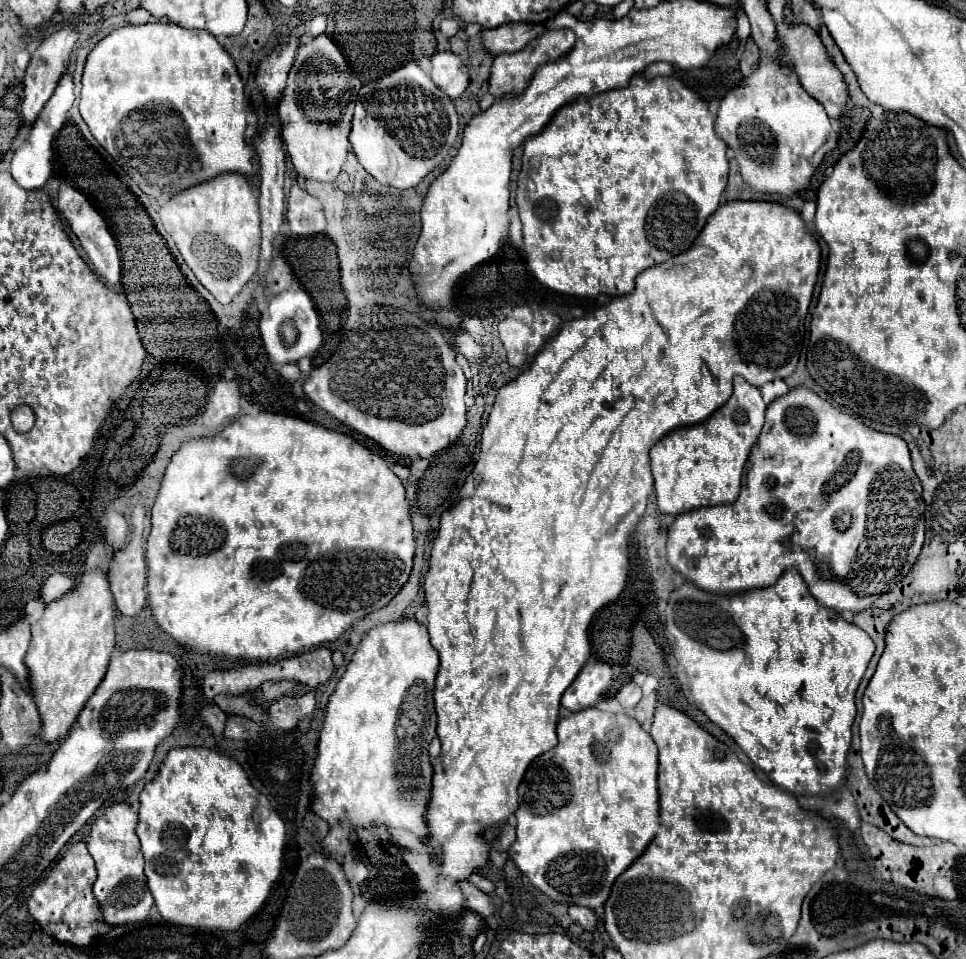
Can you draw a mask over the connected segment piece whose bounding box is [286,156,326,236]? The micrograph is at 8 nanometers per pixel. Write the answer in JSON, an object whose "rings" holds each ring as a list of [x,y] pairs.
{"rings":[[[286,156],[286,164],[288,164],[286,174],[292,178],[292,188],[290,188],[290,198],[288,198],[288,212],[286,212],[292,232],[302,234],[302,236],[322,232],[324,226],[326,226],[326,220],[324,220],[324,212],[322,212],[320,202],[298,186],[298,180],[296,180],[298,176],[296,176],[294,168],[290,166],[288,156]]]}

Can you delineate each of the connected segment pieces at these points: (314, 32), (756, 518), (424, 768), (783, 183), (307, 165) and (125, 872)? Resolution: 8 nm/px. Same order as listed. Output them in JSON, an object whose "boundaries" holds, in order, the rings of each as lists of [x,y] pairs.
{"boundaries":[[[[325,15],[315,16],[309,20],[307,24],[310,30],[310,36],[316,38],[316,36],[319,36],[326,31],[327,17]]],[[[796,386],[788,394],[776,398],[766,408],[764,428],[760,432],[758,442],[754,444],[754,450],[750,452],[748,468],[746,468],[746,482],[742,484],[742,490],[740,490],[740,496],[736,498],[736,502],[722,504],[722,506],[710,506],[710,508],[696,508],[696,510],[680,514],[668,530],[668,544],[666,544],[668,554],[666,556],[668,556],[668,564],[676,572],[680,572],[686,580],[690,580],[690,584],[694,584],[700,590],[710,592],[710,594],[734,596],[734,594],[744,594],[744,592],[758,590],[758,588],[768,588],[778,580],[782,570],[796,568],[798,574],[804,578],[810,594],[818,600],[818,604],[838,610],[838,612],[844,612],[844,610],[862,612],[868,606],[872,606],[882,594],[886,594],[892,588],[894,580],[898,580],[900,576],[904,576],[912,570],[918,554],[922,550],[922,544],[924,544],[924,512],[916,512],[916,510],[924,510],[922,486],[912,470],[910,452],[908,452],[906,442],[898,436],[876,432],[876,430],[864,426],[862,422],[854,420],[852,416],[836,410],[830,402],[822,400],[816,392],[812,392],[804,386]]],[[[414,620],[380,624],[362,638],[352,662],[328,700],[318,740],[318,756],[310,776],[310,810],[330,826],[328,834],[320,840],[326,854],[334,858],[350,854],[352,842],[348,836],[354,828],[404,828],[414,832],[420,840],[428,836],[426,812],[434,772],[428,746],[436,736],[436,712],[432,698],[436,672],[438,652],[430,644],[426,628]]],[[[762,54],[756,66],[756,74],[750,76],[750,80],[732,88],[722,98],[714,130],[736,152],[742,180],[750,188],[782,196],[794,196],[796,192],[804,190],[824,156],[838,144],[838,134],[832,130],[824,106],[814,96],[810,96],[800,86],[800,82],[796,82],[796,76],[784,74],[770,54]]],[[[322,34],[316,40],[310,40],[302,44],[296,52],[296,60],[288,74],[288,84],[284,90],[284,96],[278,106],[278,118],[282,120],[282,138],[286,144],[286,150],[292,158],[292,164],[298,172],[298,176],[318,182],[334,182],[346,164],[346,158],[350,154],[350,128],[352,128],[352,112],[358,98],[358,90],[362,88],[362,82],[356,78],[356,74],[348,68],[342,52],[336,48],[336,44]]],[[[112,804],[104,810],[100,818],[94,820],[88,834],[88,852],[92,854],[98,870],[98,878],[92,886],[94,898],[98,900],[102,920],[108,926],[134,926],[142,924],[148,918],[148,912],[154,904],[152,894],[146,886],[144,876],[144,858],[140,854],[140,842],[134,832],[138,814],[128,804]]]]}

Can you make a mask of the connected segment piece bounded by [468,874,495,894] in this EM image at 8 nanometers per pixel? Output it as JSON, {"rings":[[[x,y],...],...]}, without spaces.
{"rings":[[[472,874],[468,880],[483,892],[495,894],[495,885],[492,884],[488,878],[484,878],[484,876],[480,876],[480,874]]]}

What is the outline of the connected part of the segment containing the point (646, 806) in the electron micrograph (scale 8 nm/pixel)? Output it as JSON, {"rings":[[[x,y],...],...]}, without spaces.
{"rings":[[[588,708],[588,710],[582,710],[582,712],[574,712],[568,718],[562,718],[558,722],[558,744],[556,744],[556,748],[538,756],[538,758],[534,758],[532,764],[528,766],[520,786],[518,786],[520,806],[516,810],[516,820],[518,820],[516,822],[516,840],[514,840],[512,848],[508,850],[510,858],[514,860],[518,870],[532,882],[532,886],[536,886],[544,894],[554,894],[554,900],[566,902],[566,904],[586,906],[586,908],[592,908],[592,910],[602,908],[608,894],[610,894],[612,882],[622,874],[624,868],[628,868],[636,860],[636,856],[640,856],[644,852],[644,848],[656,836],[656,832],[660,828],[656,774],[658,774],[658,748],[656,748],[656,742],[652,740],[652,736],[646,736],[646,730],[640,726],[638,720],[634,720],[626,714],[602,712],[598,708]]]}

